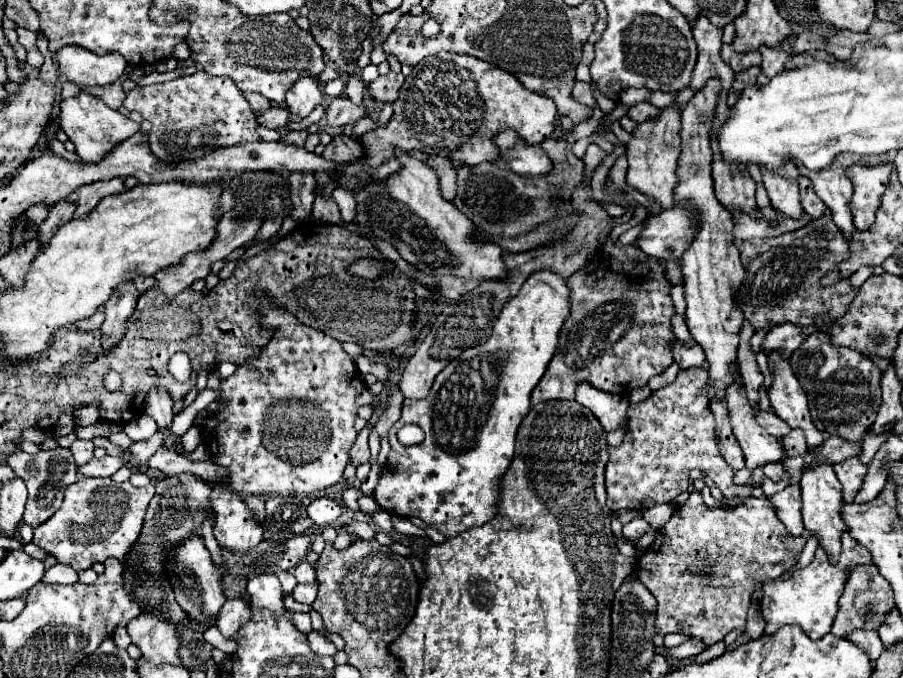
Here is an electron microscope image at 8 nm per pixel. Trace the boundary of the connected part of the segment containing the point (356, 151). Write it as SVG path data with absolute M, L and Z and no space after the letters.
M334 135L332 143L326 145L322 157L328 159L328 161L334 161L334 163L346 163L346 161L356 161L364 155L362 151L362 145L358 141L354 141L352 137L348 135Z

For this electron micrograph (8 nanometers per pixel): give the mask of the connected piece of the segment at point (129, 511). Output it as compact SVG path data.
M78 477L78 481L68 485L64 491L60 509L34 529L32 543L56 557L58 563L70 565L74 571L88 569L92 563L104 563L108 557L124 559L142 529L144 511L152 495L152 485L134 487L130 481L126 481L124 491L124 485L114 483L112 479Z

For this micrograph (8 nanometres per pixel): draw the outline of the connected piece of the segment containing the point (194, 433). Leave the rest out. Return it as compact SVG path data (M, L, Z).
M192 425L184 435L182 435L182 445L184 445L184 451L186 453L192 453L192 451L196 451L196 447L202 443L202 439L200 439L200 427L198 425Z

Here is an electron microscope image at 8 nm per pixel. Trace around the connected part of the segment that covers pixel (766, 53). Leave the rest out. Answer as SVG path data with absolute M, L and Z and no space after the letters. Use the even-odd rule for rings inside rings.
M760 47L762 53L762 65L760 65L760 75L758 75L758 85L768 83L768 79L772 79L776 73L780 73L784 69L786 59L790 57L790 53L786 53L782 47Z

